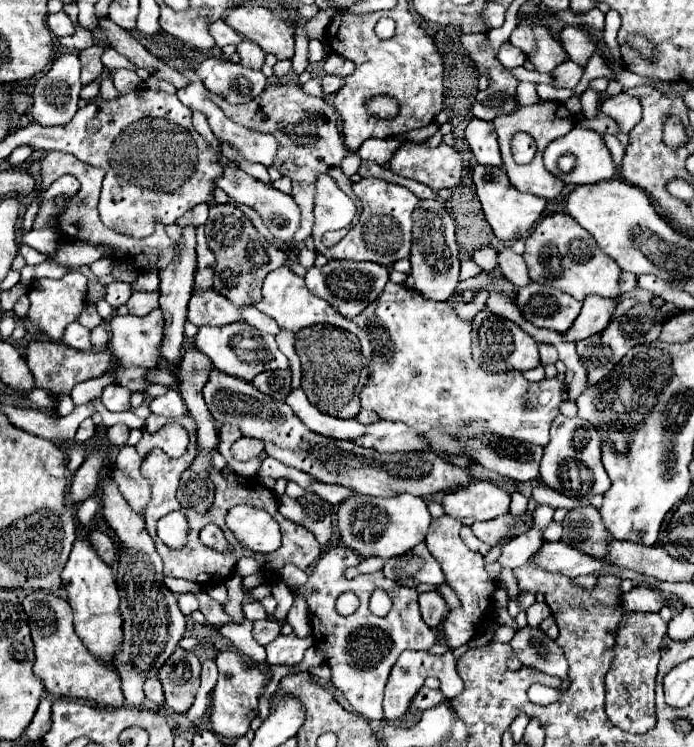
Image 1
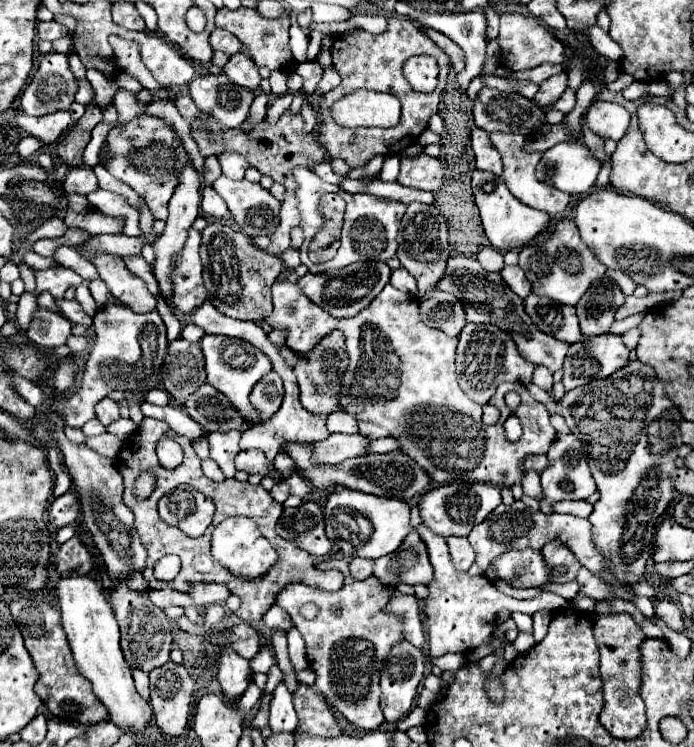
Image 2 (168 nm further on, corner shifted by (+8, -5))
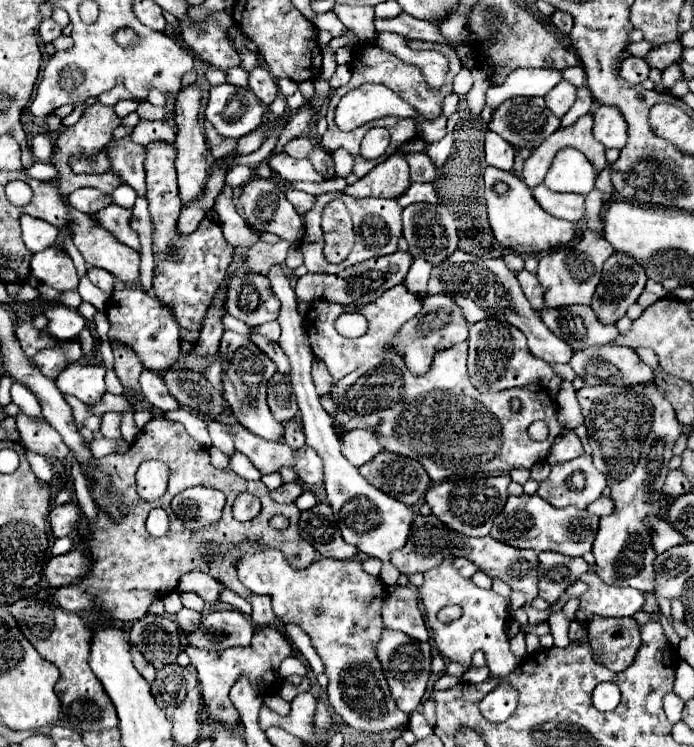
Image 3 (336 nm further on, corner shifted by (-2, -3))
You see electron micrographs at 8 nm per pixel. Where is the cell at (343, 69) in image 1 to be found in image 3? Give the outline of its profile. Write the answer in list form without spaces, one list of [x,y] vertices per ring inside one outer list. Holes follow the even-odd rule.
[[[337,66],[333,78],[329,80],[329,86],[335,90],[335,88],[339,88],[339,86],[345,86],[345,84],[349,82],[349,78],[351,78],[351,70],[349,70],[349,66]]]

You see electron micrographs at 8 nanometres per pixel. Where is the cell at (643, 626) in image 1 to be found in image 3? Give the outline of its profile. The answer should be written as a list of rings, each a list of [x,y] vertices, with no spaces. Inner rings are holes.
[[[591,618],[587,622],[589,642],[601,664],[611,672],[629,668],[641,646],[641,632],[635,618]]]

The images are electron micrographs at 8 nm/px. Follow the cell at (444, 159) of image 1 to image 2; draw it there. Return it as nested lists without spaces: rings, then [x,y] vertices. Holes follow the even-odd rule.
[[[427,154],[401,156],[401,172],[397,182],[409,188],[435,192],[441,188],[445,178],[445,164],[439,158]]]

